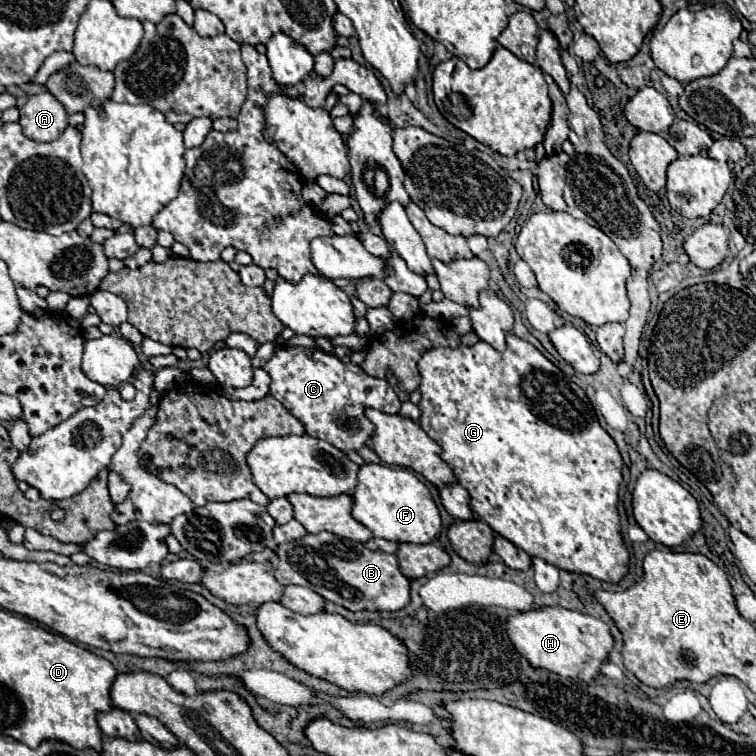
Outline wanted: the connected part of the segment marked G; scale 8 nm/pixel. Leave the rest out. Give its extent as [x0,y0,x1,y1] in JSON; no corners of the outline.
[417,332,629,584]

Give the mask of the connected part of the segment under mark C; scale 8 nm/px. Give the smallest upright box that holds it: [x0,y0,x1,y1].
[263,346,399,450]

